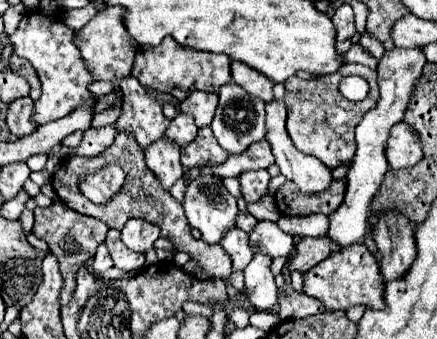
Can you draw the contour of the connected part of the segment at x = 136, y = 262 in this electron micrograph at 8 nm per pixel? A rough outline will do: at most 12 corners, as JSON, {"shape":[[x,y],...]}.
{"shape":[[109,240],[107,248],[113,266],[139,270],[143,254],[131,252],[121,240]]}

